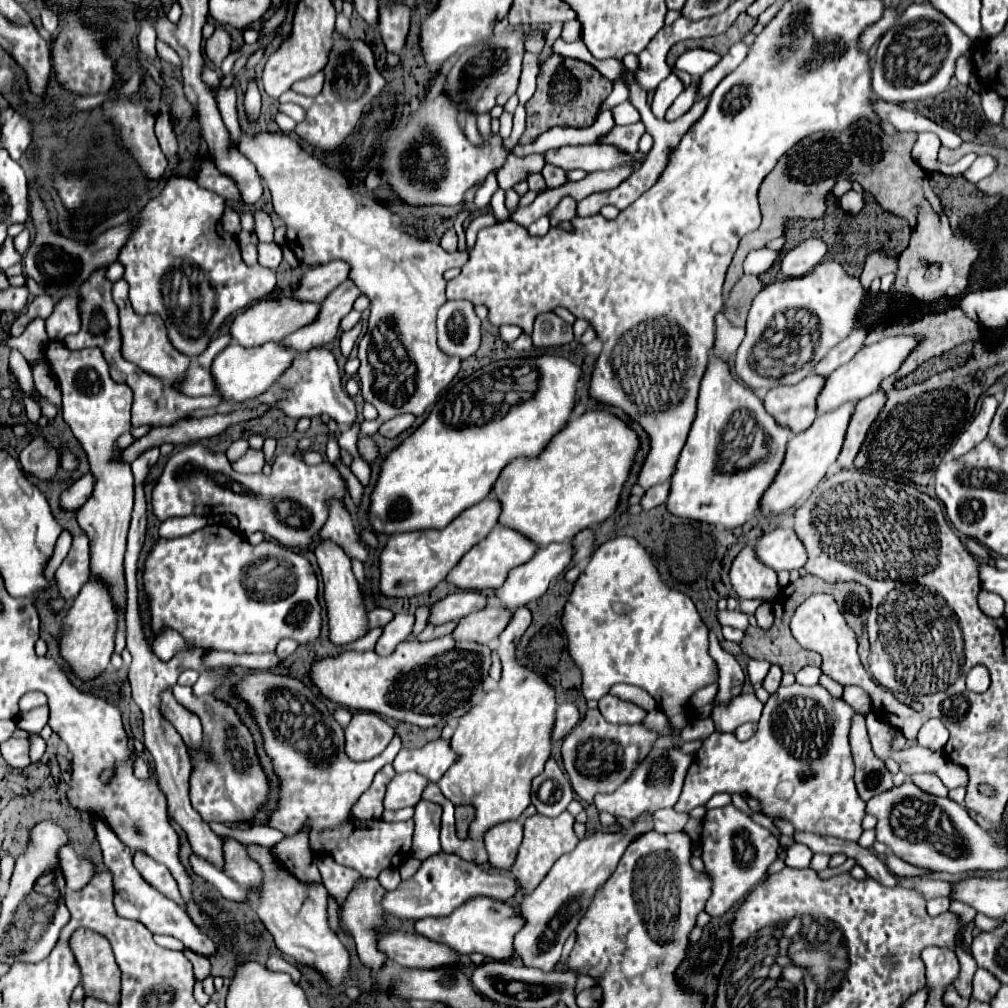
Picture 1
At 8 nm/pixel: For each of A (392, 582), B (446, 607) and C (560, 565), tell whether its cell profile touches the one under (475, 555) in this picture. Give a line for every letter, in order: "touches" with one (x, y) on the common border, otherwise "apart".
A: touches (469, 550)
B: touches (473, 590)
C: touches (516, 567)

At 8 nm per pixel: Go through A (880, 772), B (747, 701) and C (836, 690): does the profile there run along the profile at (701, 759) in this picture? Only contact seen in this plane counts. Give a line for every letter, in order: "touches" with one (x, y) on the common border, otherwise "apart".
A: touches (854, 763)
B: touches (761, 712)
C: touches (829, 692)

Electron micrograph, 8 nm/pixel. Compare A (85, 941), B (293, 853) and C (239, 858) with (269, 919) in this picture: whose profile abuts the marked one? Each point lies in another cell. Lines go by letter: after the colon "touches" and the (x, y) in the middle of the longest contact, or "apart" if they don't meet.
A: apart
B: touches (300, 881)
C: touches (259, 865)

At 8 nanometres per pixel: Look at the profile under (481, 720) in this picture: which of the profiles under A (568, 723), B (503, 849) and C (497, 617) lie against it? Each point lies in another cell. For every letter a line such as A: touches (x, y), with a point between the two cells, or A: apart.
A: touches (553, 724)
B: touches (499, 823)
C: touches (506, 627)

